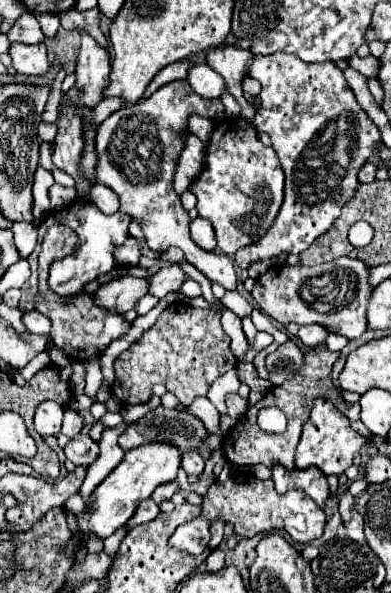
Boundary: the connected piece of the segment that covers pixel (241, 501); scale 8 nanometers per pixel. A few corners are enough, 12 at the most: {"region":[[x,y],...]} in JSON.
{"region":[[251,473],[213,481],[201,515],[169,545],[199,555],[209,523],[239,537],[321,537],[323,509],[301,489],[277,493]]}

